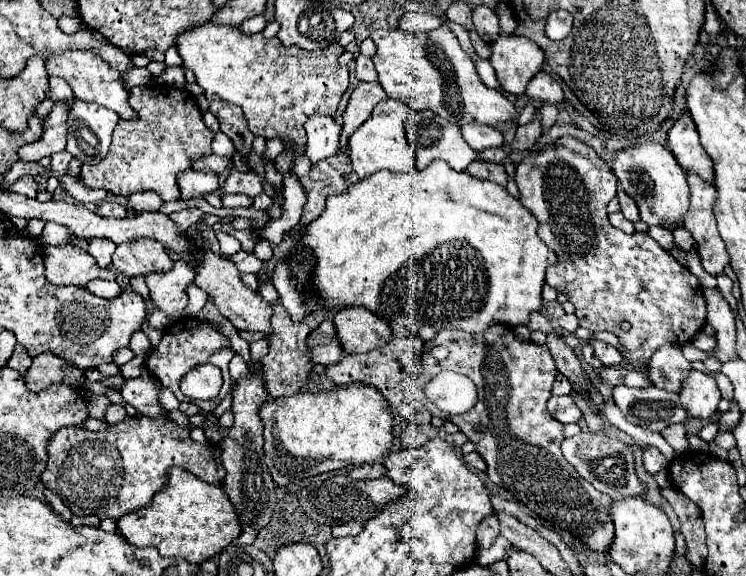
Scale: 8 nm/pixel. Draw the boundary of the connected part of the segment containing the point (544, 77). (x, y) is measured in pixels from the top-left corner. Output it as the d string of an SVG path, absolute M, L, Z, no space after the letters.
M541 70L529 82L527 96L533 98L533 100L541 100L541 102L561 104L561 100L563 100L563 88L561 88L561 84L551 74L547 74L547 72Z

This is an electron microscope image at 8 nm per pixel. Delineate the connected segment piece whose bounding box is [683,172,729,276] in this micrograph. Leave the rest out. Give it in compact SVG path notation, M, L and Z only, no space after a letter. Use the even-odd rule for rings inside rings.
M687 172L687 184L691 190L691 206L683 228L687 228L695 238L697 254L705 272L709 272L711 276L719 276L729 264L729 256L711 212L717 194L715 186L703 182L701 176L695 176L695 172Z

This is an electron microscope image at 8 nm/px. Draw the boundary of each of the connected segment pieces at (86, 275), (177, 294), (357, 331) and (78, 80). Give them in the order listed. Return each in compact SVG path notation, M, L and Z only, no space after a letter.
M47 246L43 264L47 280L57 286L85 286L89 280L95 278L115 280L113 270L97 268L95 260L87 250L73 246Z
M169 254L175 262L171 272L165 274L149 274L145 278L151 302L155 308L165 312L169 320L177 320L183 316L183 310L187 306L187 294L185 288L193 282L193 268L187 262L181 262L179 256Z
M363 306L341 308L333 316L337 336L347 352L369 352L381 348L389 340L389 326Z
M69 50L69 52L63 52L63 56L55 56L55 54L49 54L47 60L47 72L49 76L59 76L63 78L75 92L75 96L79 100L85 100L85 102L97 102L113 112L117 112L121 118L129 120L129 118L135 118L135 110L129 106L127 102L127 90L123 88L123 82L121 82L121 72L113 70L97 52L89 52L89 50Z

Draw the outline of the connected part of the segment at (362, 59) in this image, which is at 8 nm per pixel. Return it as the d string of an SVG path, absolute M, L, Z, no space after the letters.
M359 54L355 58L355 76L357 80L365 80L365 82L375 82L377 80L377 72L375 72L375 66L373 66L373 60L369 56L363 56Z

